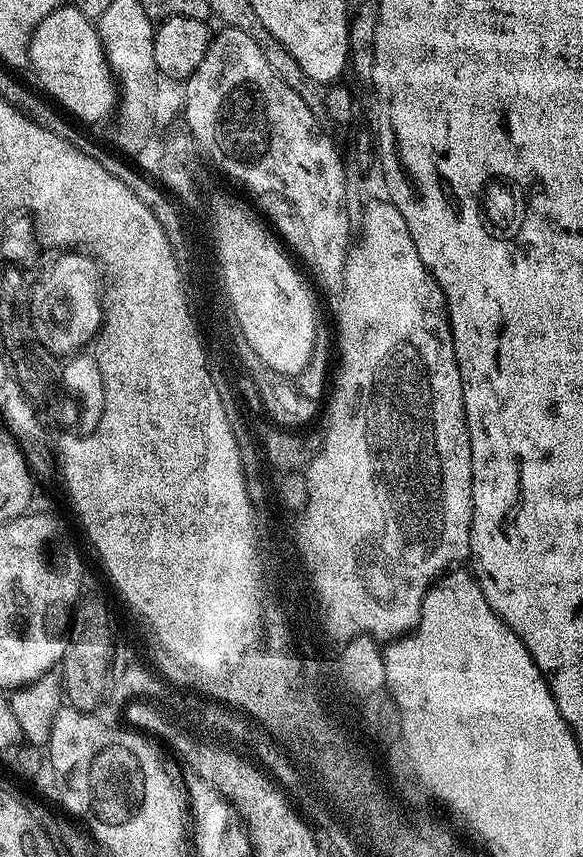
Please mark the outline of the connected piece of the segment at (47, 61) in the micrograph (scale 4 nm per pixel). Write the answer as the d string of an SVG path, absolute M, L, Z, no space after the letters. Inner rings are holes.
M61 6L55 8L50 14L46 14L46 18L42 18L42 22L34 30L32 41L28 47L28 63L31 71L36 71L41 86L53 96L51 99L65 113L73 112L73 114L68 114L75 117L77 121L79 121L78 119L100 120L111 108L113 111L114 80L108 67L108 60L104 57L104 48L101 46L100 36L96 32L95 23L87 20L77 8Z

